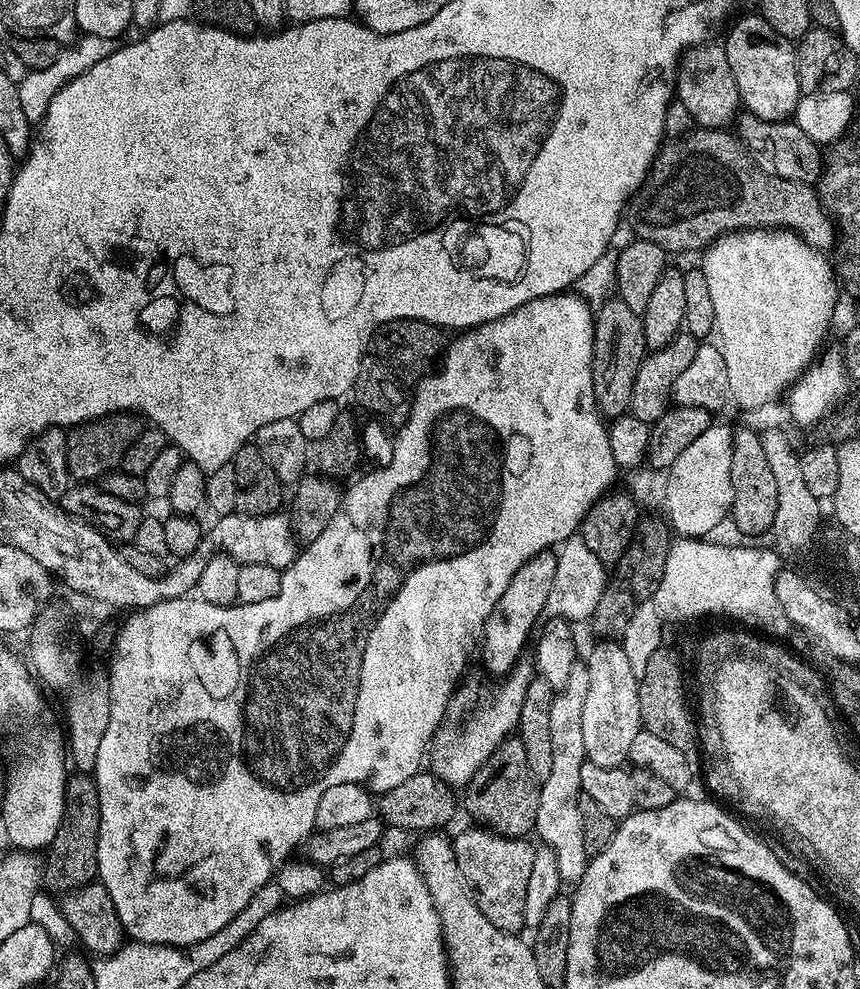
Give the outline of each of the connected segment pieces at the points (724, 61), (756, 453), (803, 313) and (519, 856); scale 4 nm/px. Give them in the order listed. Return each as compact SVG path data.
M705 42L684 49L676 66L674 92L692 115L693 125L724 130L737 119L742 105L738 82L734 82L734 70L730 70L730 58L726 58L724 45L712 43Z
M737 427L732 436L730 481L733 483L733 504L730 516L737 523L740 532L757 538L771 529L774 514L778 514L778 482L774 478L770 462L766 462L766 450L762 450L760 432L757 429Z
M745 228L738 232L725 232L717 240L712 241L707 248L703 249L702 267L706 274L706 286L710 290L710 298L714 301L714 318L716 319L715 335L720 335L718 347L722 358L726 362L726 382L728 383L729 397L740 408L764 408L771 400L776 400L785 395L786 389L795 384L805 372L808 371L820 343L824 340L824 334L828 330L828 323L832 320L832 311L836 308L836 288L838 292L838 277L833 265L824 256L819 256L817 249L807 244L801 236L786 228Z
M483 826L471 827L454 836L454 847L458 862L462 866L476 864L476 869L470 872L470 884L474 889L478 910L482 910L482 914L486 914L486 918L490 918L490 922L494 922L494 926L498 926L502 931L519 933L525 927L526 886L530 882L530 869L534 867L536 848L528 845L529 841L524 838L500 836Z

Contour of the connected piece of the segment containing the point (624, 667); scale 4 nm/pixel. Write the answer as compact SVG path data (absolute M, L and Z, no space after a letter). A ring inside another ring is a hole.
M600 638L588 652L586 663L590 686L582 706L582 742L587 763L607 768L619 768L628 760L630 745L642 731L640 723L640 681L637 669L630 666L623 643L612 638Z

